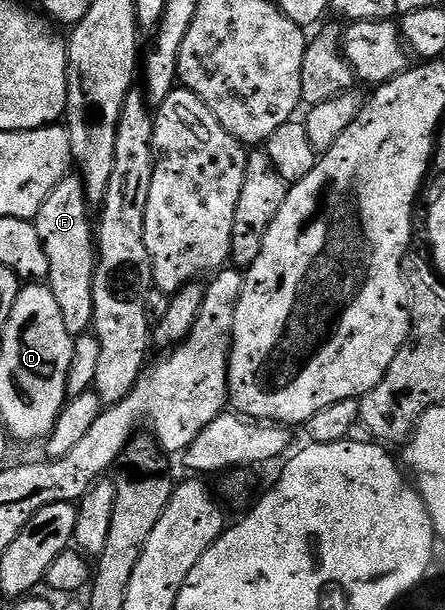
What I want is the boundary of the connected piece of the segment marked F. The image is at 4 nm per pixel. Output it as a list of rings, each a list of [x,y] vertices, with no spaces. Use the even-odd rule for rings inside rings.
[[[77,173],[63,176],[39,209],[35,222],[43,249],[47,249],[49,278],[47,286],[59,301],[63,325],[71,336],[86,334],[93,325],[93,272],[95,270],[95,227],[89,224],[91,206],[85,196],[84,181]]]

